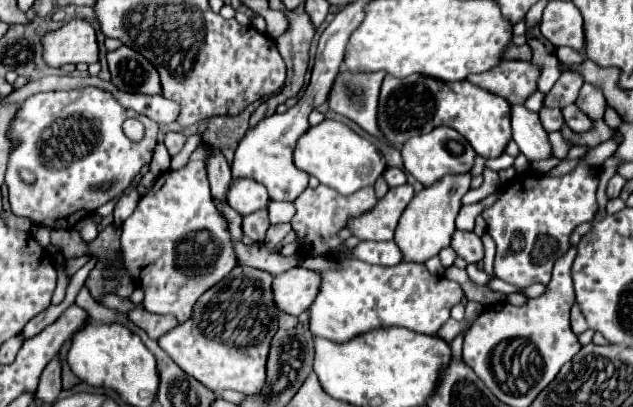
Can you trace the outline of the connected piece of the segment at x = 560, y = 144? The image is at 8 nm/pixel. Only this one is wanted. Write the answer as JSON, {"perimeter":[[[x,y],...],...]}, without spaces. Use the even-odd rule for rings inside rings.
{"perimeter":[[[556,131],[556,133],[550,133],[550,139],[552,139],[552,151],[554,151],[554,157],[558,159],[564,159],[568,155],[568,151],[574,147],[572,141],[568,141],[562,131]]]}

